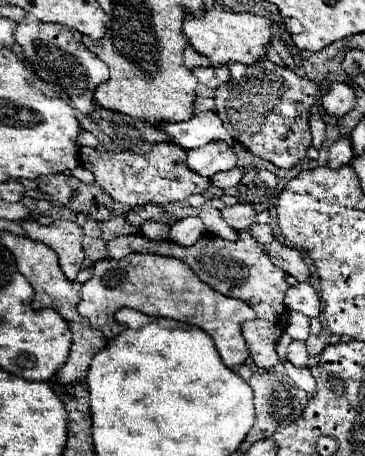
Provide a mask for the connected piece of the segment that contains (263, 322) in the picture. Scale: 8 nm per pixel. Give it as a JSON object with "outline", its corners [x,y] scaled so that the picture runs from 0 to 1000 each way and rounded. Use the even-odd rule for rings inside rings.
{"outline":[[[682,502],[655,507],[649,533],[616,529],[584,511],[562,511],[562,515],[551,515],[551,524],[534,537],[518,537],[518,542],[485,537],[463,524],[414,529],[397,515],[332,515],[332,520],[293,533],[293,550],[299,550],[304,568],[332,568],[359,555],[425,555],[425,559],[458,559],[458,564],[485,564],[485,568],[507,572],[556,621],[578,625],[589,638],[600,638],[622,651],[660,656],[682,673],[699,678],[699,686],[704,686],[699,704],[666,708],[666,739],[682,757],[693,796],[721,809],[737,809],[764,796],[764,783],[753,774],[753,757],[781,726],[786,691],[792,691],[792,678],[775,660],[781,638],[792,634],[792,625],[781,616],[786,599],[770,586],[759,586],[732,564],[732,555],[721,555],[721,546],[710,542],[704,524],[688,515]],[[540,559],[545,559],[545,572],[540,572]]]}

